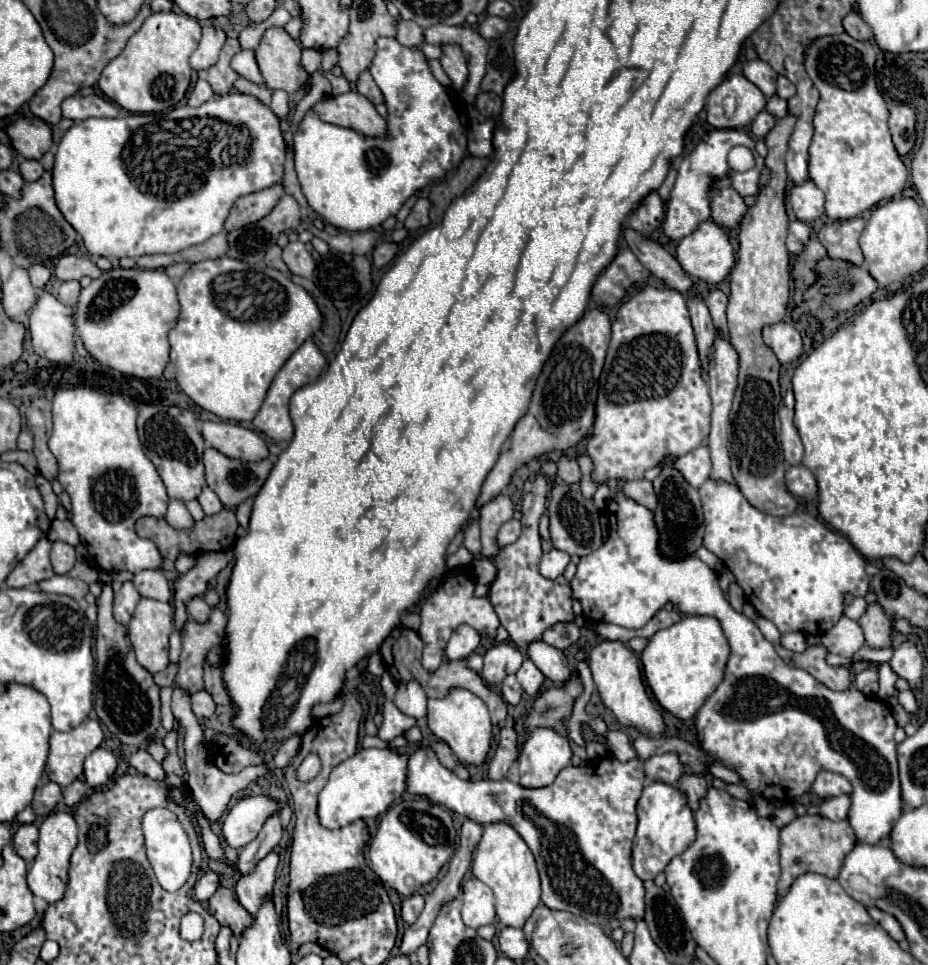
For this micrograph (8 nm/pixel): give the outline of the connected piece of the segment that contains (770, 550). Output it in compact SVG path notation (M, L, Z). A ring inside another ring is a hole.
M708 478L698 492L704 506L704 546L726 564L738 584L744 584L740 588L744 590L746 600L750 600L760 616L772 620L782 634L806 632L822 636L840 620L844 612L842 596L846 592L852 592L854 596L866 596L870 576L864 572L864 556L850 544L846 536L826 528L818 518L806 512L784 518L764 514L744 498L734 482L716 482L714 478Z

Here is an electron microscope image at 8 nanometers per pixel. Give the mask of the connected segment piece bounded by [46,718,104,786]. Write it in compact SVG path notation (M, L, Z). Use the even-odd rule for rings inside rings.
M90 718L70 732L52 732L46 764L50 780L60 786L72 784L82 774L82 764L86 756L92 754L102 740L104 732L100 730L100 722Z

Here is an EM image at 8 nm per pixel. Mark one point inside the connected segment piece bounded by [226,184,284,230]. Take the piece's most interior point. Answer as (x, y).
(250, 208)

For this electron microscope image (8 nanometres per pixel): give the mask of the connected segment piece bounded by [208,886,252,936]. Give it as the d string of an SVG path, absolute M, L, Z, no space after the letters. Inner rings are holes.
M220 886L208 900L208 910L222 926L230 926L236 936L244 934L244 930L252 926L252 916L238 904L234 894L224 886Z

